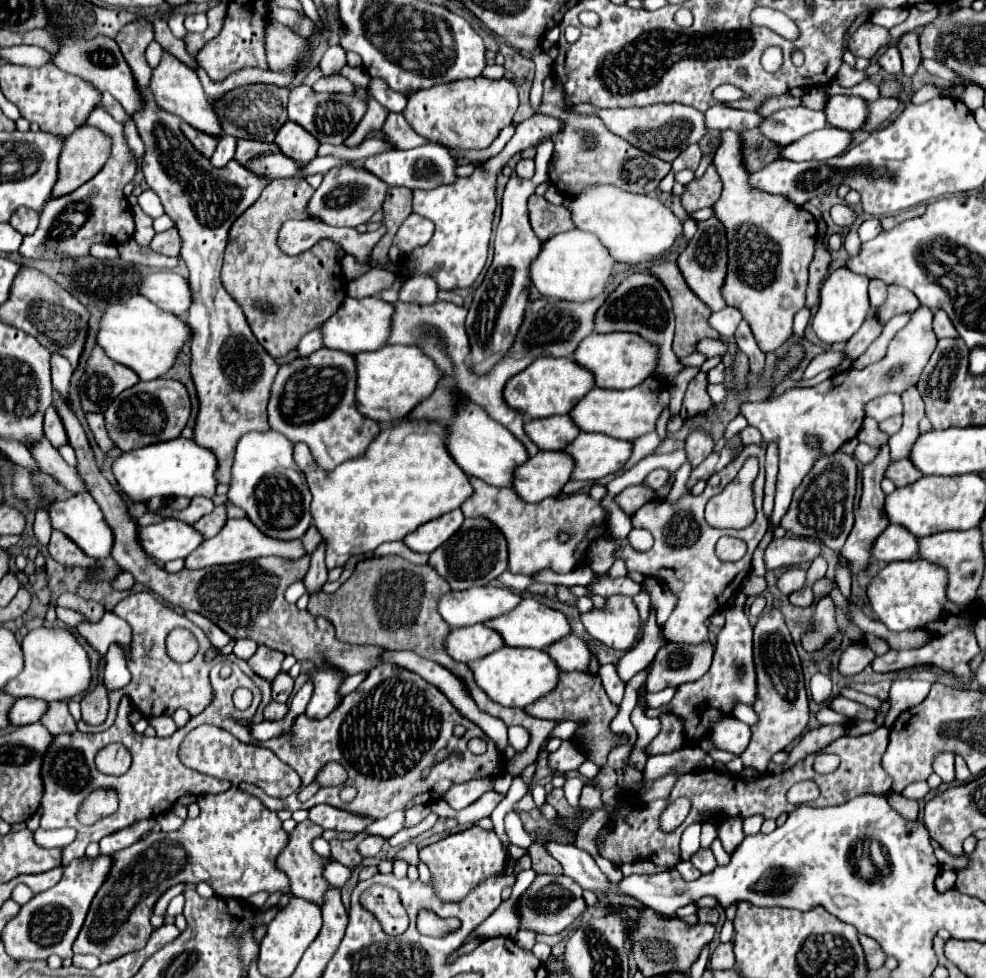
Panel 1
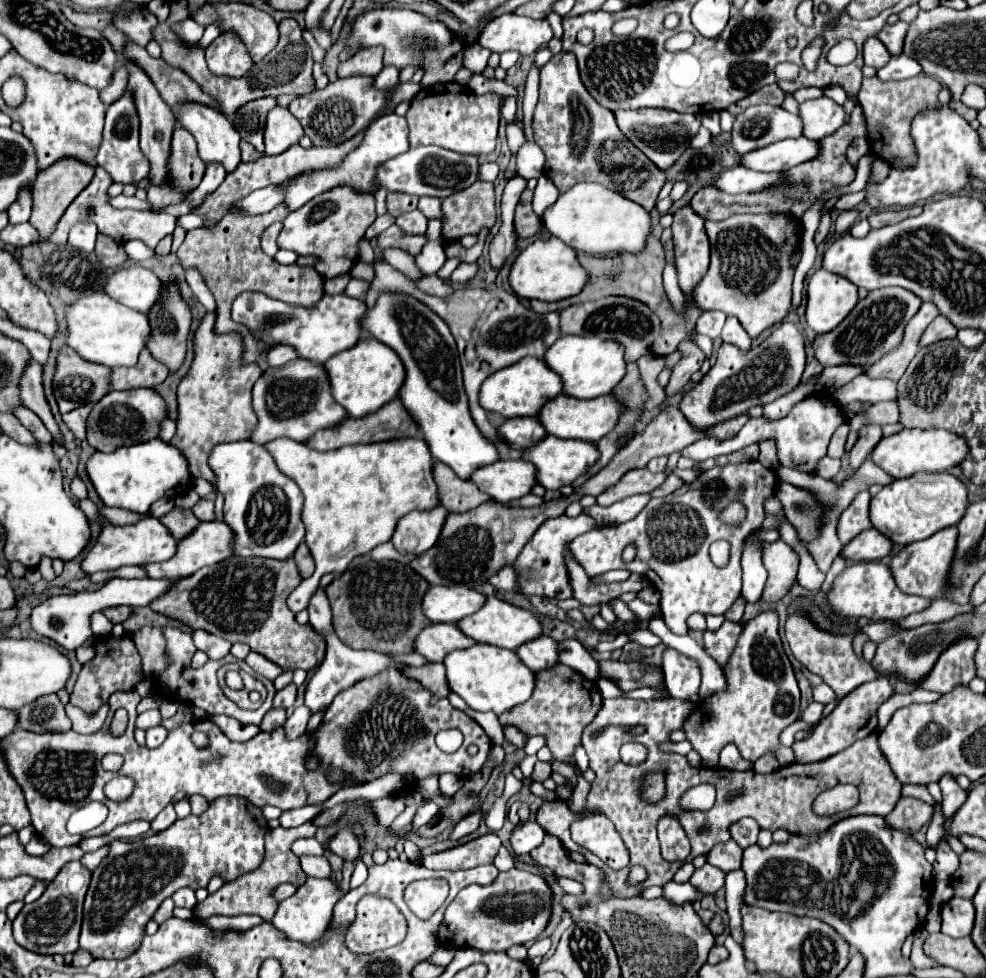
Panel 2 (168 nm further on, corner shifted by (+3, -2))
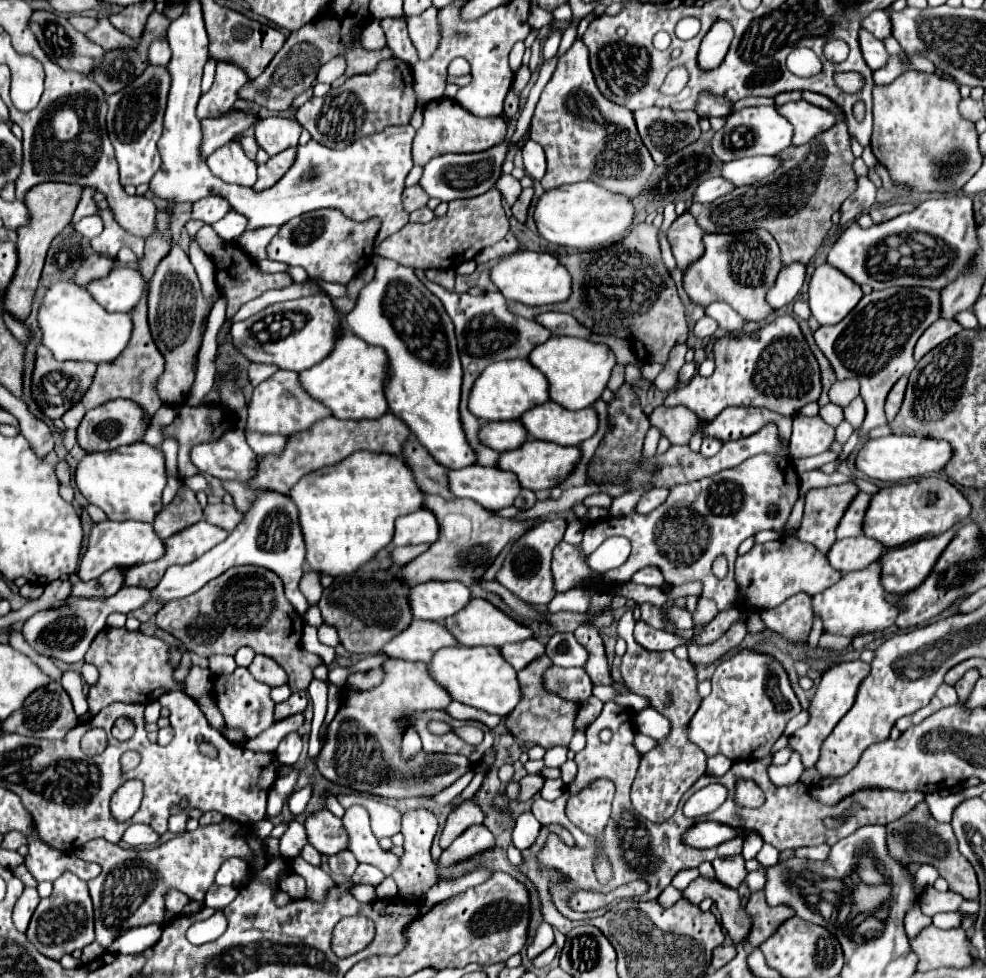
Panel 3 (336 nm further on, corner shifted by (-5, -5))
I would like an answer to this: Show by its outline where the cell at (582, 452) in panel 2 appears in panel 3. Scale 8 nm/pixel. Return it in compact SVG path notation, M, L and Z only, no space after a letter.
M530 439L530 441L522 443L522 447L518 447L518 449L504 451L498 457L496 467L502 471L512 471L516 475L520 487L530 489L530 491L540 491L540 489L552 489L560 481L564 481L564 477L578 463L578 459L580 459L578 447L558 447L556 443L538 443L536 439Z

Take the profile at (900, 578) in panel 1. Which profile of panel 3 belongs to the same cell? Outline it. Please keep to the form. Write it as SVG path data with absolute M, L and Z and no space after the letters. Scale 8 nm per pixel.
M872 563L866 569L844 573L838 583L834 583L826 591L814 595L812 611L816 617L822 619L822 625L828 633L854 637L858 631L874 633L874 631L882 631L882 629L894 625L894 619L898 617L900 607L886 603L882 583L878 579L878 563Z

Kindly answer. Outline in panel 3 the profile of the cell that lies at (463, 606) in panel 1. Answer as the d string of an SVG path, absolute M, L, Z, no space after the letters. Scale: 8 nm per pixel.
M426 581L408 591L414 619L444 621L470 601L470 591L460 581Z

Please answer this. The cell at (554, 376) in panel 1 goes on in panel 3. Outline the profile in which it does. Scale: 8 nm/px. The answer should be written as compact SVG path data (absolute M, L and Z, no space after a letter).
M510 359L510 361L490 363L480 373L480 377L472 385L468 409L472 415L484 421L508 421L508 419L520 419L522 413L544 401L548 401L546 377L526 359Z

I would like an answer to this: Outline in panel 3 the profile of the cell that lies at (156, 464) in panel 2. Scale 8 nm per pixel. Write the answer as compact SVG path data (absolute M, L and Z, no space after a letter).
M132 443L106 453L88 453L76 467L76 487L88 499L98 505L108 519L114 521L154 521L154 515L162 509L162 491L166 487L164 453L146 443Z

